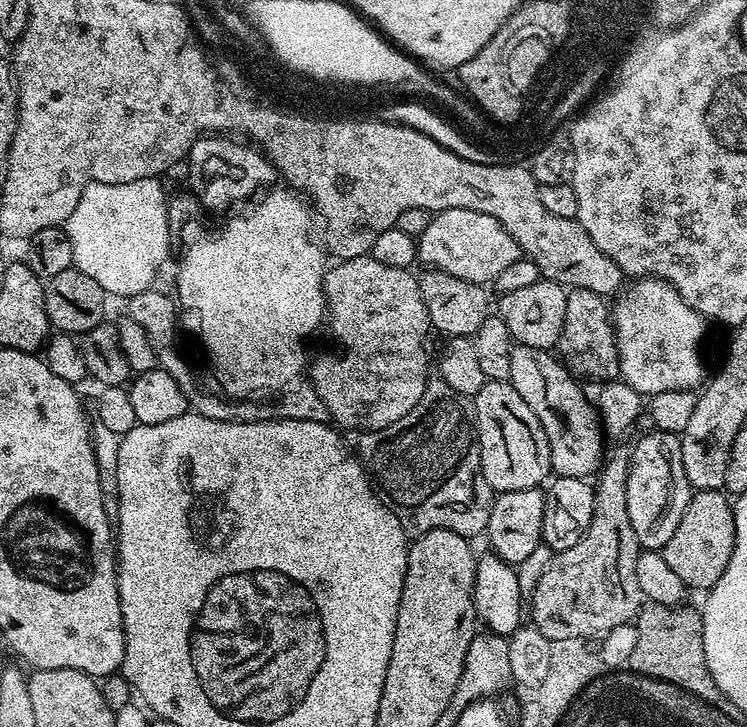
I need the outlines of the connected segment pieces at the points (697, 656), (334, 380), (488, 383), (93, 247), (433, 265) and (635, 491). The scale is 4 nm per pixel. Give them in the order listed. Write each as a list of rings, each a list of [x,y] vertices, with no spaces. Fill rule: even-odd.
[[[645,603],[634,621],[638,642],[635,643],[627,667],[638,675],[672,683],[707,704],[723,705],[725,698],[722,690],[718,690],[710,674],[710,666],[706,666],[703,615],[697,609],[695,612],[688,607]]]
[[[370,254],[367,256],[359,256],[353,260],[341,260],[333,263],[325,271],[324,274],[324,298],[326,301],[326,329],[332,335],[333,344],[329,346],[325,352],[320,352],[316,356],[316,361],[311,361],[310,379],[314,390],[318,394],[318,398],[322,400],[328,411],[331,423],[344,428],[356,428],[355,430],[363,430],[373,432],[379,428],[390,426],[394,422],[398,422],[398,418],[406,418],[406,414],[410,414],[410,410],[414,410],[414,406],[418,406],[418,402],[422,399],[422,390],[426,390],[430,379],[428,373],[428,332],[430,333],[430,325],[428,323],[428,311],[424,305],[424,299],[420,293],[420,282],[413,273],[406,268],[395,268],[394,266],[382,266],[382,262],[378,262]]]
[[[485,379],[484,385],[476,391],[474,403],[474,427],[480,447],[480,465],[493,493],[540,488],[552,472],[550,442],[534,410],[522,402],[522,394],[518,394],[518,390],[514,390],[514,386],[507,380]]]
[[[159,179],[135,180],[125,184],[88,184],[78,198],[74,214],[70,214],[66,231],[72,247],[72,262],[82,274],[90,274],[98,286],[109,297],[129,298],[139,292],[151,289],[157,282],[156,271],[168,256],[170,235],[167,228],[169,197],[164,196],[164,188]]]
[[[451,208],[445,212],[435,213],[426,226],[426,230],[418,237],[418,260],[419,263],[437,272],[449,272],[454,274],[454,278],[469,280],[481,286],[494,282],[510,262],[521,259],[522,253],[518,242],[498,221],[490,218],[490,214],[478,214],[478,210],[462,210],[461,208]]]
[[[655,430],[637,440],[637,444],[630,448],[632,460],[626,478],[626,511],[630,514],[630,526],[634,526],[641,549],[663,550],[666,542],[674,538],[674,530],[678,530],[678,522],[682,522],[682,514],[692,500],[694,489],[686,478],[686,466],[682,466],[682,446],[677,433]]]

